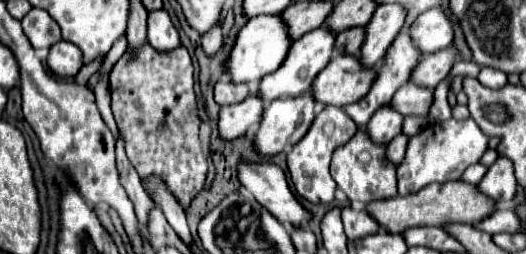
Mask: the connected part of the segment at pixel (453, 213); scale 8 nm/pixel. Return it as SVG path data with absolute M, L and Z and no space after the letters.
M445 182L445 184L431 184L423 190L409 194L409 196L395 196L389 200L375 200L365 206L365 212L379 220L381 228L387 234L399 234L413 226L439 226L443 228L447 222L479 222L493 210L493 202L479 194L475 186L465 182Z

